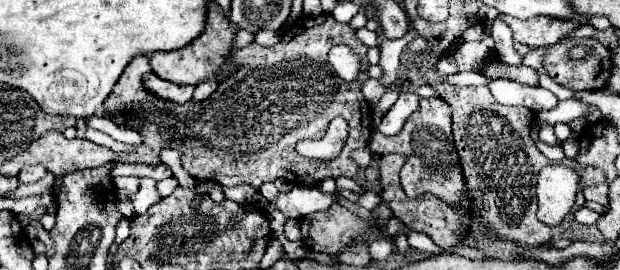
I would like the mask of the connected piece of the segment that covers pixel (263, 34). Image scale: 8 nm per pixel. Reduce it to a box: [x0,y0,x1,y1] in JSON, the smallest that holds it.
[255,31,279,47]

